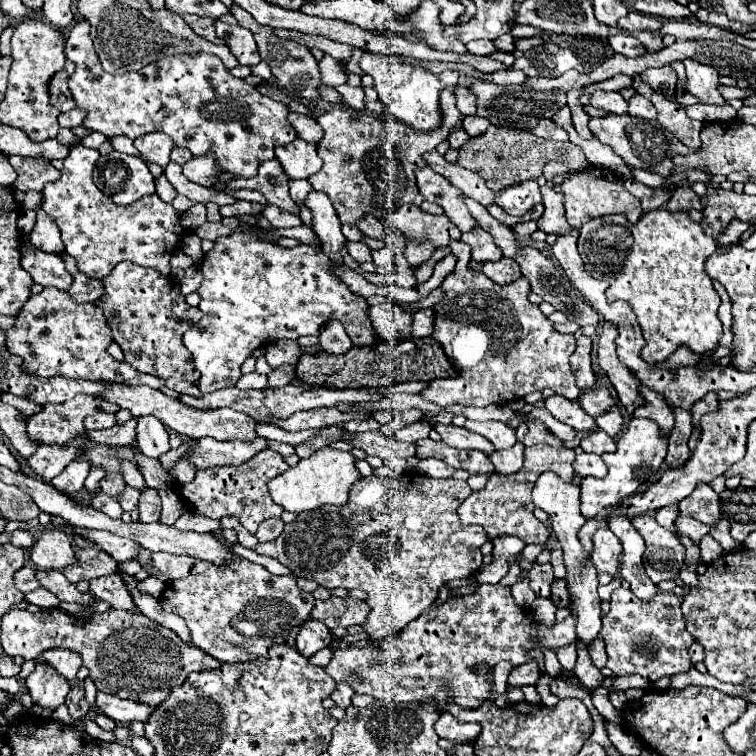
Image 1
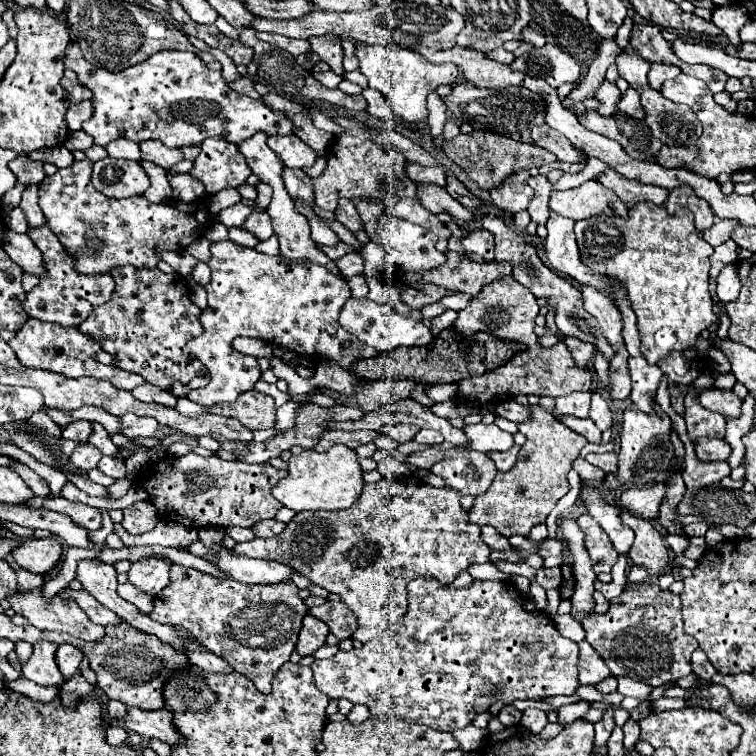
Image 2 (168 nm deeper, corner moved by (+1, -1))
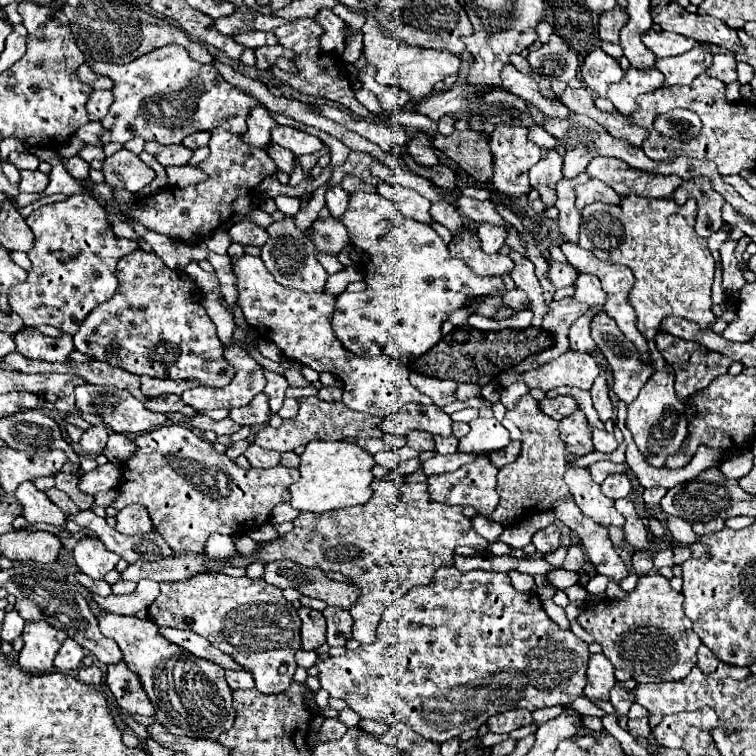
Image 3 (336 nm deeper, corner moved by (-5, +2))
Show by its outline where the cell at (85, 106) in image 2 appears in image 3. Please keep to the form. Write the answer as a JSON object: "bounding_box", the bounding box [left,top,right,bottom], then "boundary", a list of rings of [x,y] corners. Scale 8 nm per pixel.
{"bounding_box":[87,90,113,120],"boundary":[[[95,90],[93,96],[87,102],[89,118],[91,120],[101,120],[107,114],[111,104],[113,104],[113,92],[111,90]]]}

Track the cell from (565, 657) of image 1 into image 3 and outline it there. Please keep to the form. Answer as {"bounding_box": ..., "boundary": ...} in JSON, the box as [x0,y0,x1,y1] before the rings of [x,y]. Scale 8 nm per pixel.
{"bounding_box":[585,654,615,700],"boundary":[[[591,654],[589,668],[587,668],[587,686],[585,698],[587,700],[607,700],[609,690],[615,686],[613,664],[603,654]]]}

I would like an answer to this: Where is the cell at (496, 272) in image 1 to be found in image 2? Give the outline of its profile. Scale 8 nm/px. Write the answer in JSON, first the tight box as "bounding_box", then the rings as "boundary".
{"bounding_box":[421,251,511,295],"boundary":[[[447,251],[447,261],[433,271],[425,271],[421,279],[425,279],[425,283],[449,287],[451,291],[477,295],[483,285],[489,285],[505,275],[511,275],[509,263],[475,263],[463,253]]]}

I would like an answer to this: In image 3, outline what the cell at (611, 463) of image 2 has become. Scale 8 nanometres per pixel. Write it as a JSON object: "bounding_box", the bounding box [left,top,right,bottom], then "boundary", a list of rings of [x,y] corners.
{"bounding_box":[601,474,631,500],"boundary":[[[611,474],[607,480],[601,484],[601,492],[613,500],[617,498],[627,498],[631,492],[631,482],[625,474]]]}

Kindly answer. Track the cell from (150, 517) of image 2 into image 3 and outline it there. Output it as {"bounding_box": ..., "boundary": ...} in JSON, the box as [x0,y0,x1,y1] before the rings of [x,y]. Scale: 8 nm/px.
{"bounding_box":[115,504,153,534],"boundary":[[[131,504],[123,510],[117,512],[117,524],[115,524],[115,530],[121,532],[121,534],[147,534],[153,530],[153,524],[149,520],[149,514],[147,514],[147,508],[139,506],[139,504]]]}

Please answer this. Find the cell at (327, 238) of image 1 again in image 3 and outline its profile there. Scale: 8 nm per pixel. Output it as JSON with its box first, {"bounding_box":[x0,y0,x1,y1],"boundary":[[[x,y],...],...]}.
{"bounding_box":[265,144,295,174],"boundary":[[[269,144],[265,150],[267,150],[267,154],[275,160],[277,168],[281,168],[285,174],[291,174],[295,156],[291,156],[291,152],[287,152],[287,148],[279,148],[279,146],[275,146],[275,144]]]}

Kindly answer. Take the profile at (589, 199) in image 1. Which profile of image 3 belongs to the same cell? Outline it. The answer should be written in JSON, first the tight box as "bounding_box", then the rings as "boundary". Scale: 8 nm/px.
{"bounding_box":[575,180,621,210],"boundary":[[[589,180],[583,186],[575,186],[575,194],[577,194],[577,208],[583,210],[585,206],[593,204],[593,202],[605,202],[605,204],[619,204],[621,196],[613,192],[613,188],[609,188],[607,184],[603,184],[601,180]]]}

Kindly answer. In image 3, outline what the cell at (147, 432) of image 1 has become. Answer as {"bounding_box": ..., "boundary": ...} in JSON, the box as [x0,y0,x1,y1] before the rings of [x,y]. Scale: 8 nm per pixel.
{"bounding_box":[75,384,167,436],"boundary":[[[85,384],[85,386],[77,386],[75,388],[75,406],[79,408],[81,414],[91,412],[91,414],[99,414],[103,416],[103,422],[107,426],[113,428],[113,432],[119,434],[131,434],[137,436],[141,432],[151,432],[159,426],[163,426],[167,422],[165,414],[155,414],[149,412],[137,398],[133,398],[127,390],[117,390],[111,386],[93,386],[93,384]]]}

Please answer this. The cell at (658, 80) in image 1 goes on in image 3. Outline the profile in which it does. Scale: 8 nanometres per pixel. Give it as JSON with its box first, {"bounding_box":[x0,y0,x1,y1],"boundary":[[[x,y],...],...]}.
{"bounding_box":[655,44,715,86],"boundary":[[[697,44],[685,54],[657,60],[655,66],[663,72],[667,86],[689,84],[695,78],[695,74],[699,76],[707,72],[707,68],[713,64],[713,56],[715,56],[715,50],[711,46]]]}

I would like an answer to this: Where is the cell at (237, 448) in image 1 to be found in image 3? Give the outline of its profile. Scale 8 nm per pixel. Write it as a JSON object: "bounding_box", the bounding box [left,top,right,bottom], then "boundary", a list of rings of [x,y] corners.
{"bounding_box":[254,396,383,452],"boundary":[[[317,396],[299,398],[299,414],[295,418],[283,420],[281,428],[265,426],[260,429],[254,443],[275,452],[291,452],[299,446],[307,446],[311,440],[345,440],[345,438],[381,438],[383,430],[379,428],[383,420],[375,416],[367,416],[363,412],[355,412],[347,408],[343,402],[323,402]]]}

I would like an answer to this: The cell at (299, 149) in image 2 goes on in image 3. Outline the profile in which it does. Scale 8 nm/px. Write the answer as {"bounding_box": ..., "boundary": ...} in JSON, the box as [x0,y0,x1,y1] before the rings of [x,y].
{"bounding_box":[271,126,323,156],"boundary":[[[275,126],[271,130],[271,142],[291,150],[295,156],[319,152],[323,148],[323,142],[317,136],[311,136],[307,132],[301,132],[289,126]]]}

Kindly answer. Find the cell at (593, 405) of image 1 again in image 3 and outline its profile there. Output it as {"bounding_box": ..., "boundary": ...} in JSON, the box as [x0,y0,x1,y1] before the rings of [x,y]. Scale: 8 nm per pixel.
{"bounding_box":[539,396,577,420],"boundary":[[[555,396],[555,398],[543,398],[539,402],[541,412],[545,412],[547,416],[551,416],[553,420],[563,420],[567,418],[573,410],[577,410],[577,404],[573,398],[569,396]]]}

